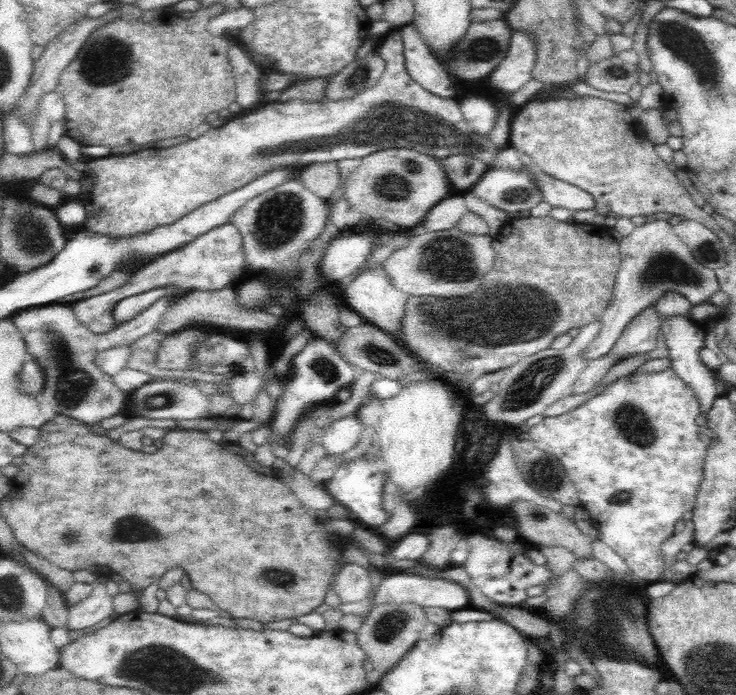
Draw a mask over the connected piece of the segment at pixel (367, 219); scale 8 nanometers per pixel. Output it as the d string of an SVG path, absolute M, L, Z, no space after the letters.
M386 148L386 150L372 152L362 157L362 164L355 168L354 172L342 182L342 185L344 186L343 197L350 204L350 208L356 208L360 212L362 223L375 228L379 223L393 222L393 224L406 228L410 233L418 230L414 226L420 224L430 209L450 194L451 183L439 159L411 148Z

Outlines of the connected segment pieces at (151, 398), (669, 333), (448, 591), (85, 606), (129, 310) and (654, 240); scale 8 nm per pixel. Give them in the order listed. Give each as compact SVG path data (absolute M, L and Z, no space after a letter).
M159 378L156 382L148 382L148 384L130 392L128 394L128 406L131 406L136 417L147 419L171 419L178 422L180 420L196 420L196 418L215 418L207 410L209 397L192 386L176 384Z
M682 315L662 317L661 330L666 345L668 345L671 368L682 381L685 381L696 392L696 399L700 403L700 413L706 421L709 418L711 407L719 395L713 378L714 371L704 365L699 355L700 348L704 347L705 331L701 324L693 321L690 316L684 317Z
M398 572L382 578L380 586L371 590L374 608L382 603L418 603L446 610L460 610L470 604L468 590L452 580L425 578L408 572Z
M96 574L91 595L78 604L67 605L66 626L69 630L82 630L82 628L94 626L115 613L113 597L106 591L105 581L107 579L107 576Z
M161 286L160 288L153 288L148 292L141 292L124 298L114 306L112 317L116 324L126 322L134 318L138 313L144 312L146 308L150 308L156 300L160 300L162 296L168 294L176 294L176 297L185 292L184 289L179 289L174 286Z
M667 215L658 216L654 222L635 226L630 236L618 241L618 246L622 262L616 275L612 300L600 316L602 328L598 336L581 354L588 361L610 352L626 325L646 307L654 305L662 295L669 292L680 293L686 296L692 305L697 305L708 302L715 292L720 291L714 270L702 266L694 258L691 250L678 238L673 226L668 223Z

